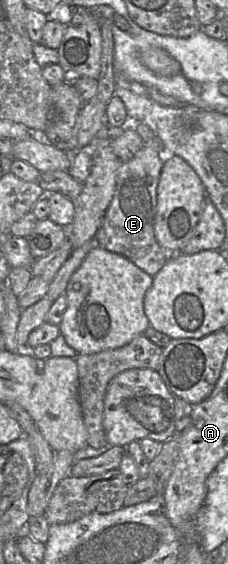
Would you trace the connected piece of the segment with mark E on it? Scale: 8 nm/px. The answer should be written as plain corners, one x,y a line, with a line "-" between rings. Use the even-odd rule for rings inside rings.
155,138
146,142
131,160
122,162
117,171
112,201
95,236
99,247
125,256
152,277
170,256
158,243
154,232
157,186
165,154
161,142

